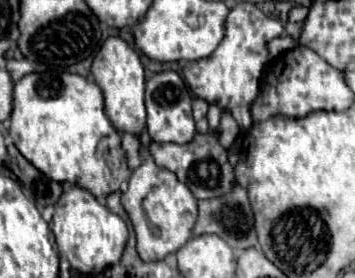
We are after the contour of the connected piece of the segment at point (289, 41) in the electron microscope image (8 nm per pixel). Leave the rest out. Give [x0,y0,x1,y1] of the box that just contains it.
[267,36,297,58]

